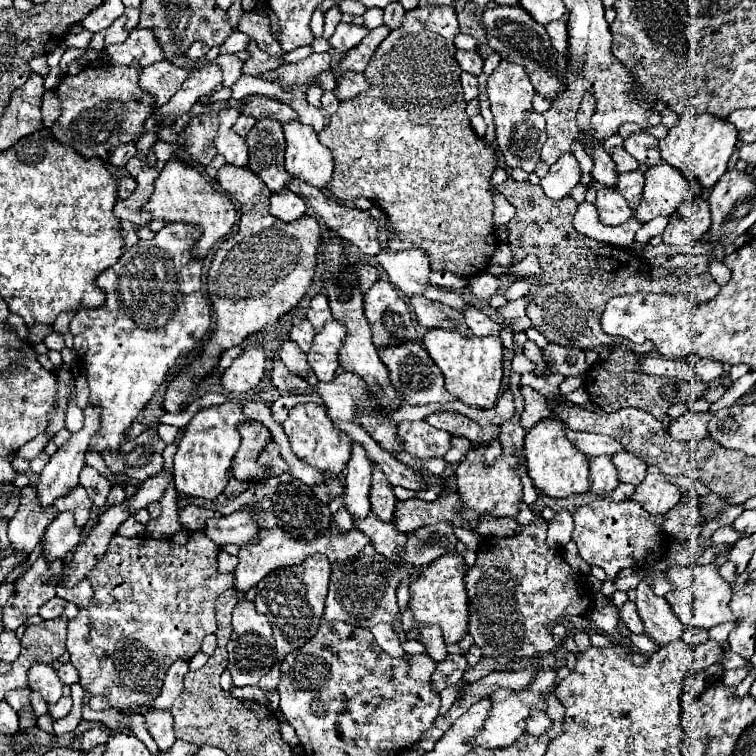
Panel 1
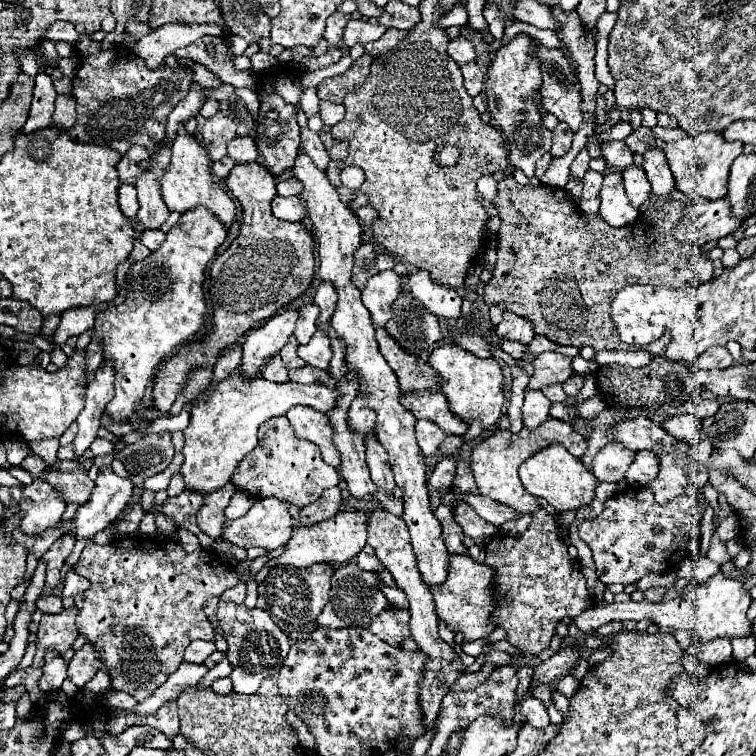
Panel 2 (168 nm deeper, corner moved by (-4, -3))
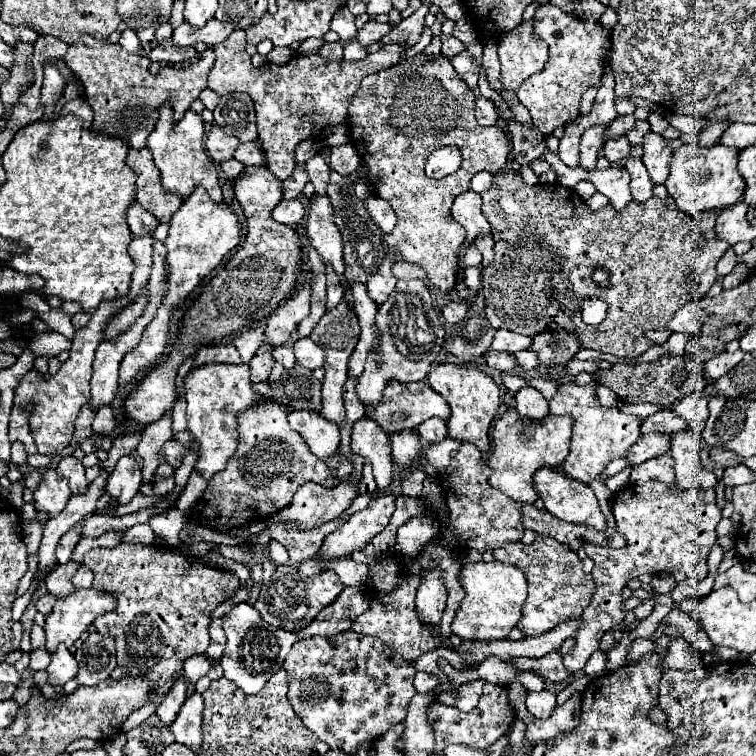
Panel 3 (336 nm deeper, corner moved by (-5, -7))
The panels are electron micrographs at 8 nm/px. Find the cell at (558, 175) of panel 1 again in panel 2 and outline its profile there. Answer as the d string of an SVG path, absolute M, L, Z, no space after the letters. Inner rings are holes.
M582 148L582 150L580 150L580 154L576 156L576 160L574 160L574 162L572 162L572 166L570 166L572 176L574 176L574 178L578 178L578 180L582 180L582 178L584 178L584 174L586 174L586 170L588 170L588 162L590 162L588 150L586 150L586 148Z

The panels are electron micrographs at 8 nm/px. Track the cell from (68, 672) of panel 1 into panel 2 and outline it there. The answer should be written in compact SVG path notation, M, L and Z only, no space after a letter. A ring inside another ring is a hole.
M86 642L76 654L74 658L70 660L68 664L68 678L78 686L78 688L84 688L92 678L94 674L104 666L100 662L100 650L96 650L96 646L92 642Z

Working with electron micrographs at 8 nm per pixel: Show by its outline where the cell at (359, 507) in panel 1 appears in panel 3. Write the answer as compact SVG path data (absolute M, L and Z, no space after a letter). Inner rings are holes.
M399 280L393 294L379 306L377 312L377 328L381 332L379 352L381 358L369 356L363 374L357 378L355 392L365 406L365 410L373 412L373 406L381 402L381 394L389 382L415 382L423 380L443 348L445 328L439 320L437 310L433 308L431 292L423 280Z

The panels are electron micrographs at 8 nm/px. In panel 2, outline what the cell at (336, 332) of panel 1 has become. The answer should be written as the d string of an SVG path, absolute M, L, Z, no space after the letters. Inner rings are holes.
M316 330L316 334L310 338L308 344L298 346L298 356L306 364L310 364L310 366L316 366L316 368L326 370L328 368L328 362L332 358L332 348L330 348L328 336L322 330Z

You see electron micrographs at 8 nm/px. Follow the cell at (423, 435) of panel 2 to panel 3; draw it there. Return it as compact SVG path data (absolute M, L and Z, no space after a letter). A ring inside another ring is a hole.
M429 418L429 420L425 420L425 422L417 428L417 432L419 432L419 436L421 436L423 440L427 440L429 444L441 442L441 440L447 438L447 424L445 424L441 418Z

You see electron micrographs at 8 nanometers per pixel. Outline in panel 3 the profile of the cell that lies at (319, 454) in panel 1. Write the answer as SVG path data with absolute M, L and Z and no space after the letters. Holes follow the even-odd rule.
M293 410L289 412L289 424L293 430L297 430L305 442L309 444L311 452L327 460L331 458L339 448L339 426L321 418L319 412L313 410Z

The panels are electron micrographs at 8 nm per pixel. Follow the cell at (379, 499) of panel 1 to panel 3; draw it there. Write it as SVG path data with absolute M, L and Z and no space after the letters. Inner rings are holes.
M361 418L353 424L351 448L373 466L373 476L379 490L387 490L393 476L393 462L389 456L389 438L371 418Z

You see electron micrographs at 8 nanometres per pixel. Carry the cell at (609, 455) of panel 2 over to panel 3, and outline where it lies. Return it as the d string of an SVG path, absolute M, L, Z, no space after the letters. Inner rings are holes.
M641 434L639 440L629 448L625 460L635 466L645 460L657 458L669 450L669 434Z

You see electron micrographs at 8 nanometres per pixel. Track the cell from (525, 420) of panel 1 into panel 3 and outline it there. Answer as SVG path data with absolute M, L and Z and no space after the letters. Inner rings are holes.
M521 388L515 394L515 402L517 402L517 412L525 418L531 420L543 420L549 414L547 408L547 400L543 398L543 394L535 388Z

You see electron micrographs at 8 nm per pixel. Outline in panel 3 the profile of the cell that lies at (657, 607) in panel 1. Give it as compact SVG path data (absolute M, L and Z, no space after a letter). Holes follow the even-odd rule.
M659 574L659 576L653 578L651 586L653 586L653 592L655 592L655 594L669 594L669 592L677 586L677 582L675 582L675 578L669 576L669 574Z

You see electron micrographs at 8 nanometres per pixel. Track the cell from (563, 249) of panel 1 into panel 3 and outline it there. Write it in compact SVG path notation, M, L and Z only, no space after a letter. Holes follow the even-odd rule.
M503 170L503 172L495 174L493 186L489 190L481 192L481 198L483 198L483 214L487 216L487 220L493 226L493 240L495 240L495 262L491 266L483 268L485 316L487 316L489 324L493 328L507 328L507 330L513 330L513 332L519 332L519 334L525 334L525 336L535 336L535 334L541 334L545 330L577 330L577 334L581 334L581 348L607 352L607 354L613 354L613 356L619 356L619 358L637 358L637 356L641 356L647 348L653 346L653 342L649 342L649 338L645 338L645 332L649 332L649 330L667 330L667 324L669 324L669 320L673 318L673 314L677 310L681 310L689 300L693 300L697 296L707 296L709 288L717 280L715 264L725 254L725 250L729 248L727 242L717 240L717 236L713 234L717 212L707 210L705 214L697 214L697 218L693 218L693 214L679 212L671 196L665 198L665 200L661 200L657 196L651 196L647 202L629 202L629 206L621 214L615 212L609 204L605 208L601 208L599 212L591 212L573 188L565 188L561 184L535 184L535 186L529 186L529 184L523 182L521 174L517 174L513 170ZM597 268L603 268L603 270L609 272L607 288L601 288L597 282L593 282L591 274ZM589 296L597 296L597 298L605 300L607 306L609 306L605 320L601 324L597 324L597 326L587 326L581 320L581 306L583 306L583 300L589 298Z

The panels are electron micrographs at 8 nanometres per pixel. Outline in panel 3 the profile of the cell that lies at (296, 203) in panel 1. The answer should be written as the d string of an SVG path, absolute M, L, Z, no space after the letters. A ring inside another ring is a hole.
M281 200L273 210L273 218L279 224L299 226L305 220L305 206L299 200Z

